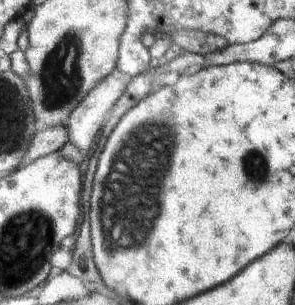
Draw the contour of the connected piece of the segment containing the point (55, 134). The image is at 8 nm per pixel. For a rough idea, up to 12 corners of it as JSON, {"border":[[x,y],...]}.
{"border":[[67,124],[38,128],[18,167],[58,153]]}

